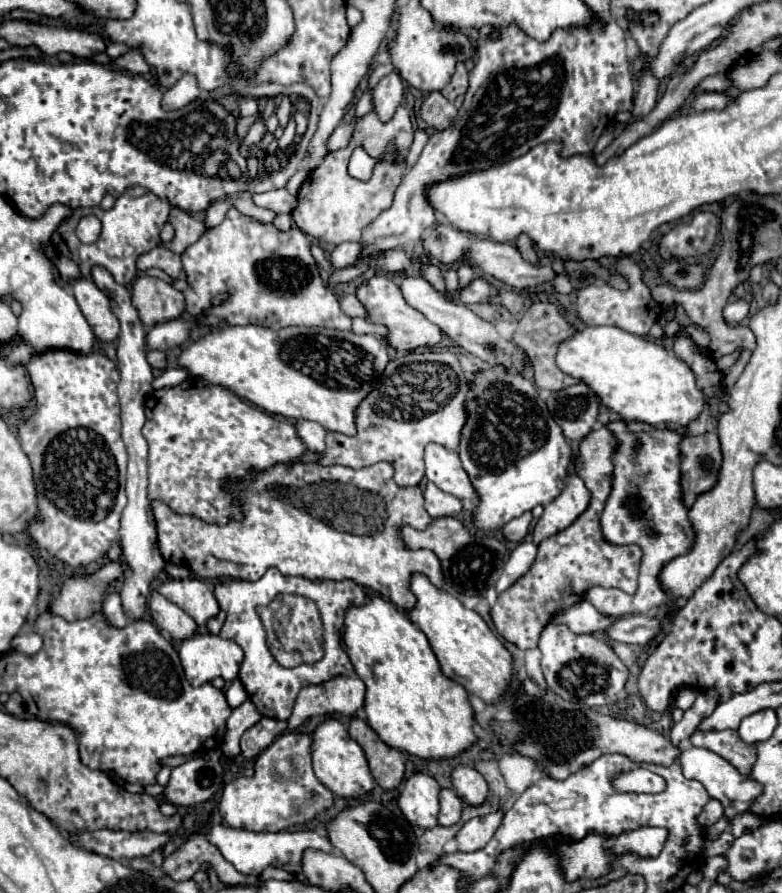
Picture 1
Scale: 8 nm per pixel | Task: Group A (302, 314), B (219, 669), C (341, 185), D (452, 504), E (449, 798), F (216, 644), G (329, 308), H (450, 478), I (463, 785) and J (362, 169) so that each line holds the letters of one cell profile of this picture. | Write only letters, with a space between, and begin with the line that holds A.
A G
B F
C
D
E
H
I
J

